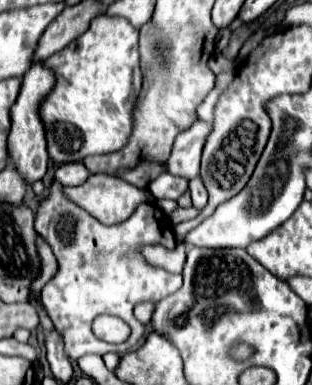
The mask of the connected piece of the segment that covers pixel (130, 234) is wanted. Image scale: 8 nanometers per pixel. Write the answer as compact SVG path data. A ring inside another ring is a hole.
M54 180L50 194L38 206L36 232L50 244L58 260L56 276L52 276L52 280L42 288L42 304L46 306L48 316L56 324L58 332L62 332L70 360L78 360L86 354L102 356L106 352L130 352L146 332L146 326L132 314L134 304L146 300L158 302L174 294L182 286L182 274L170 274L162 268L148 266L142 260L134 260L134 256L140 256L140 244L172 244L172 248L176 246L174 230L168 224L168 218L154 204L140 204L126 222L104 226L84 208L70 202L62 192L62 184ZM100 314L122 318L132 328L130 338L122 344L108 344L98 340L92 332L92 322Z

